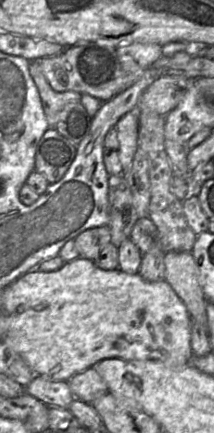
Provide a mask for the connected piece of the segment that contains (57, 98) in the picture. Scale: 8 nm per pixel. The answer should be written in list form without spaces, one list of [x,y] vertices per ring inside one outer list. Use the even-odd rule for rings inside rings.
[[[36,60],[30,61],[29,71],[37,86],[49,127],[54,128],[61,110],[71,102],[80,102],[81,94],[74,91],[56,92],[53,90]]]

